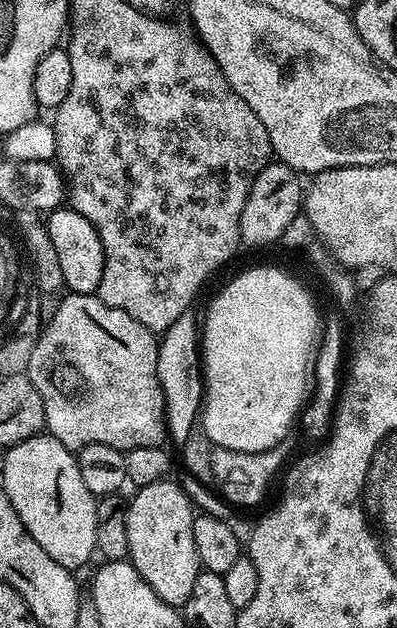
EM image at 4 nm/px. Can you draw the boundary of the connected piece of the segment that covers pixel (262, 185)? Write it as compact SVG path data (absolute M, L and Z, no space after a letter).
M277 160L267 162L263 170L258 173L248 196L244 200L244 212L240 212L240 236L245 245L270 246L281 243L284 228L292 224L292 220L300 217L304 210L304 182L298 171L293 170L288 164Z

